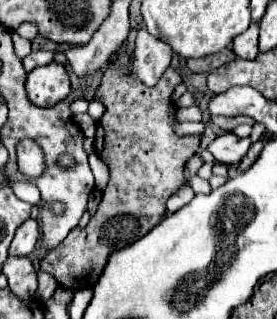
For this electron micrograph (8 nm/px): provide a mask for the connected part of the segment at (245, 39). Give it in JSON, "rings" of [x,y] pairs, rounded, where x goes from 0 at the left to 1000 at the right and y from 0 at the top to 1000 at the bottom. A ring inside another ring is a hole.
{"rings":[[[903,72],[903,85],[845,122],[838,154],[866,185],[917,185],[931,172],[931,72]]]}

